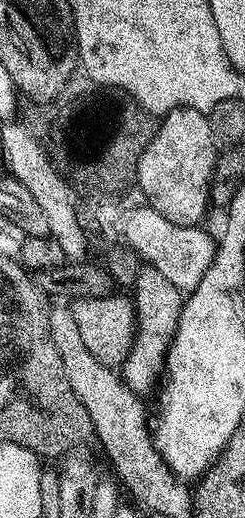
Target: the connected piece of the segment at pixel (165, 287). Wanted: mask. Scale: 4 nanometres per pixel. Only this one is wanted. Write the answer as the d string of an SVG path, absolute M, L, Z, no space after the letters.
M148 266L142 267L135 289L137 336L133 339L131 350L119 369L125 383L134 392L146 394L145 392L151 391L152 393L158 387L159 377L165 367L165 353L173 343L182 303L183 294L178 288L171 286L171 282L167 282L167 278L159 274L159 270Z

